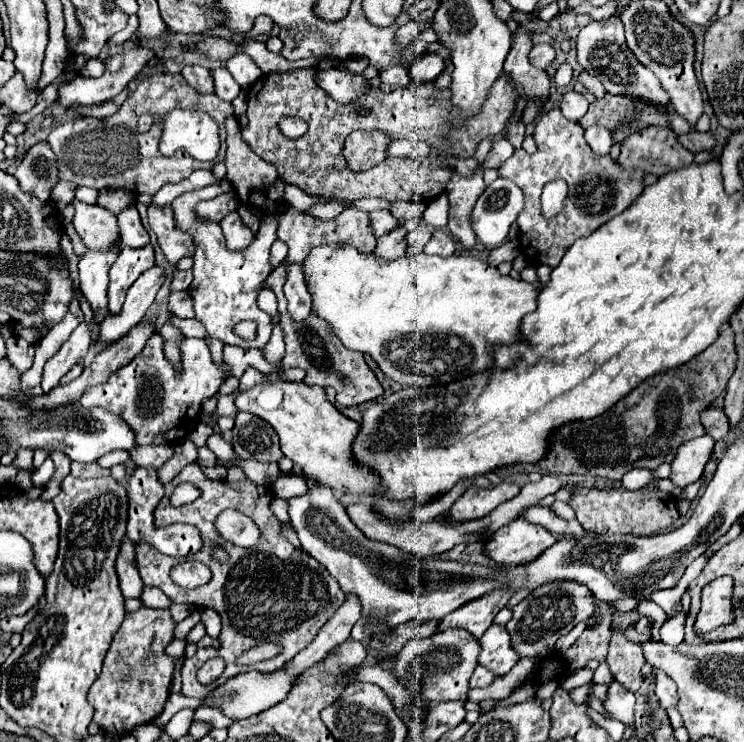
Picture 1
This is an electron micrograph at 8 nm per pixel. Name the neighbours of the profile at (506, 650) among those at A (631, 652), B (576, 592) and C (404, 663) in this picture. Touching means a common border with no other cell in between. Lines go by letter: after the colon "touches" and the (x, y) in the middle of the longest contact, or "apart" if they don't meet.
A: apart
B: touches (510, 641)
C: touches (479, 650)

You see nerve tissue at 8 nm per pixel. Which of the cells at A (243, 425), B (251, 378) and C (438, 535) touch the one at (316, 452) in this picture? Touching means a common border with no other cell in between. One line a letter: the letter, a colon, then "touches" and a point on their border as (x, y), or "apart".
A: touches (270, 425)
B: touches (256, 384)
C: touches (376, 509)

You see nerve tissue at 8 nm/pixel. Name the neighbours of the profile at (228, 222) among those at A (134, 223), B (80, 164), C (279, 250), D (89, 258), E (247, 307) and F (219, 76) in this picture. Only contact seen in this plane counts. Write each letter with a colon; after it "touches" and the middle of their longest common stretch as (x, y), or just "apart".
A: apart
B: apart
C: apart
D: apart
E: touches (226, 244)
F: apart

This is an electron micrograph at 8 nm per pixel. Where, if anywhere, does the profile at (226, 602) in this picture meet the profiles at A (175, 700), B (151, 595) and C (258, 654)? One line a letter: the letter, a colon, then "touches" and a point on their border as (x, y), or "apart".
A: touches (186, 695)
B: touches (162, 591)
C: touches (260, 660)

